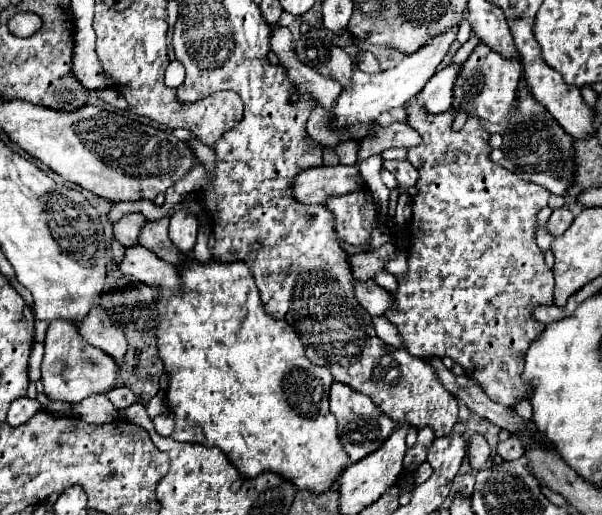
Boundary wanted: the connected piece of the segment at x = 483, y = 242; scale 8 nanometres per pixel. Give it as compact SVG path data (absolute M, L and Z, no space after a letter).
M410 99L410 103L406 103L406 117L408 117L408 125L412 129L416 129L422 137L418 147L408 149L406 159L418 169L420 177L416 181L416 197L412 199L412 221L410 221L410 253L408 253L408 271L404 277L398 277L398 289L392 295L394 303L392 307L384 313L386 319L398 327L398 333L402 337L404 347L408 349L410 355L420 357L420 359L430 359L430 357L450 357L454 363L462 365L466 371L468 379L474 379L482 391L496 403L502 403L506 407L516 407L516 403L520 403L522 399L528 399L528 395L532 393L532 387L522 379L522 371L524 371L524 355L530 349L530 345L534 343L534 339L540 337L540 333L544 331L544 325L538 323L532 317L532 311L540 305L552 305L552 289L554 289L554 275L552 269L544 263L544 255L536 245L536 213L546 207L550 193L536 183L518 179L518 175L506 171L502 165L492 163L490 161L490 151L492 147L488 145L490 141L490 133L480 125L480 119L476 115L470 115L466 125L460 131L452 131L452 121L454 115L452 113L438 113L438 115L430 115L428 111L424 111L424 107L416 101Z

